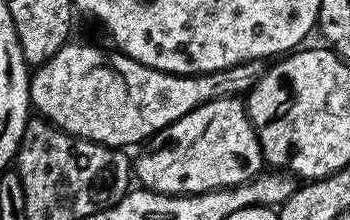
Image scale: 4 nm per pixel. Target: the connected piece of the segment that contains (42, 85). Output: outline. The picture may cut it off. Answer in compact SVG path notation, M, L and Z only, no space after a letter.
M72 40L54 52L50 60L31 71L28 84L31 109L44 121L76 138L129 148L165 130L174 120L182 120L186 112L194 112L202 104L247 95L268 67L265 59L255 58L205 74L171 74L108 50Z

